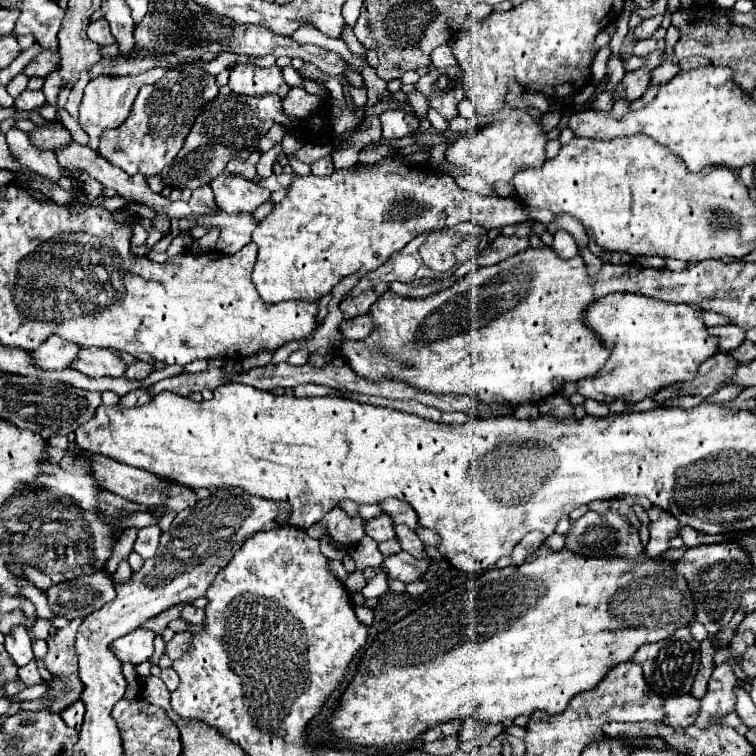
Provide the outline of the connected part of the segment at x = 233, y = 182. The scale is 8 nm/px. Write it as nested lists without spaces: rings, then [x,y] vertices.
[[[220,174],[212,184],[216,206],[228,214],[254,212],[270,198],[270,190],[240,174]]]

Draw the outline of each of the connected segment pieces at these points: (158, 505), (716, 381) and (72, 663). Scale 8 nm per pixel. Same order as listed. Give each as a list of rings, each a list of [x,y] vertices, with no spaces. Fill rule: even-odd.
[[[82,452],[86,456],[90,456],[94,460],[94,474],[98,476],[98,482],[102,488],[130,500],[130,502],[138,502],[146,508],[152,508],[152,510],[164,510],[164,512],[182,512],[186,508],[192,508],[196,506],[196,502],[200,500],[196,496],[196,492],[192,488],[186,488],[182,484],[174,484],[174,482],[166,482],[164,478],[158,478],[142,468],[134,468],[134,466],[128,466],[128,464],[120,464],[112,458],[106,458],[106,456],[100,456],[100,454],[90,454],[90,452]]]
[[[718,352],[710,356],[704,364],[700,364],[694,380],[672,382],[660,388],[654,400],[660,408],[690,410],[698,406],[706,396],[714,394],[736,372],[736,366],[738,362],[732,356]]]
[[[74,618],[70,626],[58,630],[54,636],[48,638],[48,654],[44,656],[44,666],[54,676],[78,676],[78,660],[74,650],[76,640],[76,624],[80,618]]]

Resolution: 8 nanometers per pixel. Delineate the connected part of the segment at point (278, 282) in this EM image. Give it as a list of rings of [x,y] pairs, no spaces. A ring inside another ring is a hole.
[[[384,162],[378,168],[358,170],[356,166],[336,170],[330,176],[294,176],[286,198],[260,222],[252,240],[258,246],[258,258],[254,264],[252,280],[262,300],[268,304],[284,300],[318,302],[324,294],[340,282],[340,278],[360,272],[362,276],[376,270],[386,258],[402,250],[412,238],[422,232],[444,230],[460,222],[472,220],[482,228],[502,228],[506,224],[532,222],[526,206],[518,198],[482,196],[460,188],[448,174],[432,174],[416,164]]]

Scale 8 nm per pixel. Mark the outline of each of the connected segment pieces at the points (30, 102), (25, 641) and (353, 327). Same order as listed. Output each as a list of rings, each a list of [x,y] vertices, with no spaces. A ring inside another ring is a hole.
[[[25,89],[14,101],[14,107],[23,111],[32,111],[46,102],[42,89],[32,91]]]
[[[16,626],[12,628],[8,634],[6,634],[6,642],[4,642],[8,654],[12,656],[12,660],[18,664],[18,666],[26,666],[34,654],[32,654],[32,646],[30,646],[30,636],[28,632],[22,628],[22,626]]]
[[[366,314],[366,316],[358,316],[358,318],[352,318],[352,320],[348,320],[348,322],[342,322],[340,324],[340,334],[344,334],[344,338],[348,338],[348,340],[362,340],[362,338],[366,338],[370,332],[372,332],[372,320],[370,320],[370,316]]]

